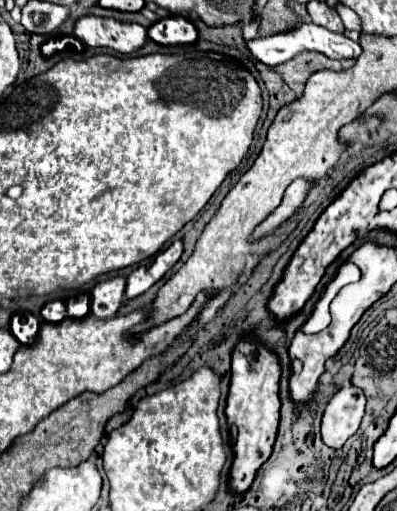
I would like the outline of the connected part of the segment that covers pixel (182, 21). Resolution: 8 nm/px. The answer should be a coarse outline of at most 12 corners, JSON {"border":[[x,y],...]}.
{"border":[[185,16],[149,26],[159,44],[193,44],[197,28]]}

